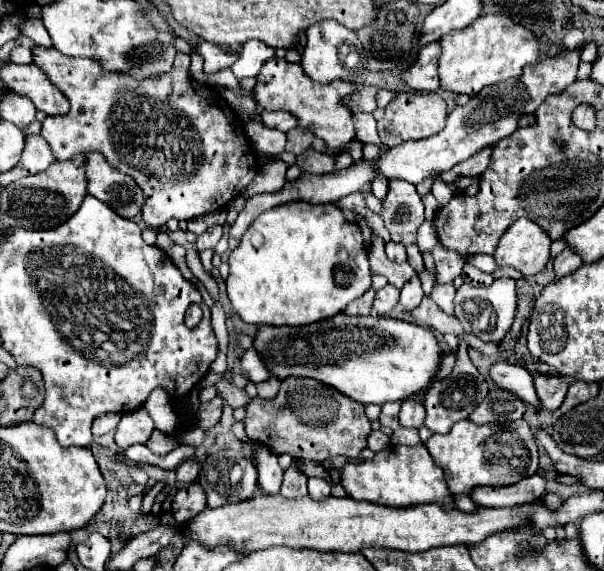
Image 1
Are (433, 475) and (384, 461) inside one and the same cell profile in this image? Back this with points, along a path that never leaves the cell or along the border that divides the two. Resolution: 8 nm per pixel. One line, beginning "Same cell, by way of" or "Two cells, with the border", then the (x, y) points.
Same cell, by way of (417, 478), (410, 487), (389, 480)

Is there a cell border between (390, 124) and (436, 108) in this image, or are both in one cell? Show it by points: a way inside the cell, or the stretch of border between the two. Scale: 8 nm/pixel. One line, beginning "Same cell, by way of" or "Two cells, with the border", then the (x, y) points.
Same cell, by way of (412, 118)

